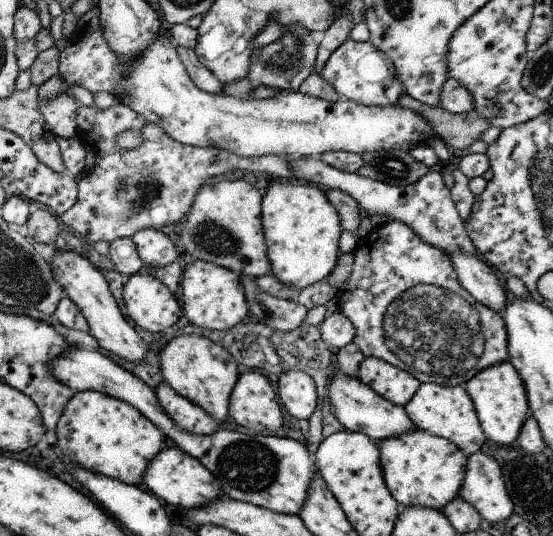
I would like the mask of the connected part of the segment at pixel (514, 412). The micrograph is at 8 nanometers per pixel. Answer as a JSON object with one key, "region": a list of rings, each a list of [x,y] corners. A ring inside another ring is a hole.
{"region":[[[509,361],[496,363],[479,371],[463,386],[472,398],[477,418],[488,439],[500,445],[510,445],[517,439],[522,424],[527,418],[529,405],[524,382],[518,370]]]}

